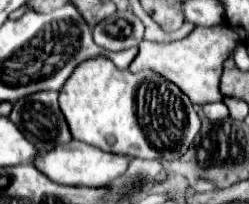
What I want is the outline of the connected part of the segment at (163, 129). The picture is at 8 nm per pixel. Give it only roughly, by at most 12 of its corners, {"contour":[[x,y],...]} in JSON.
{"contour":[[80,62],[58,100],[72,136],[180,158],[190,98],[152,70]]}

